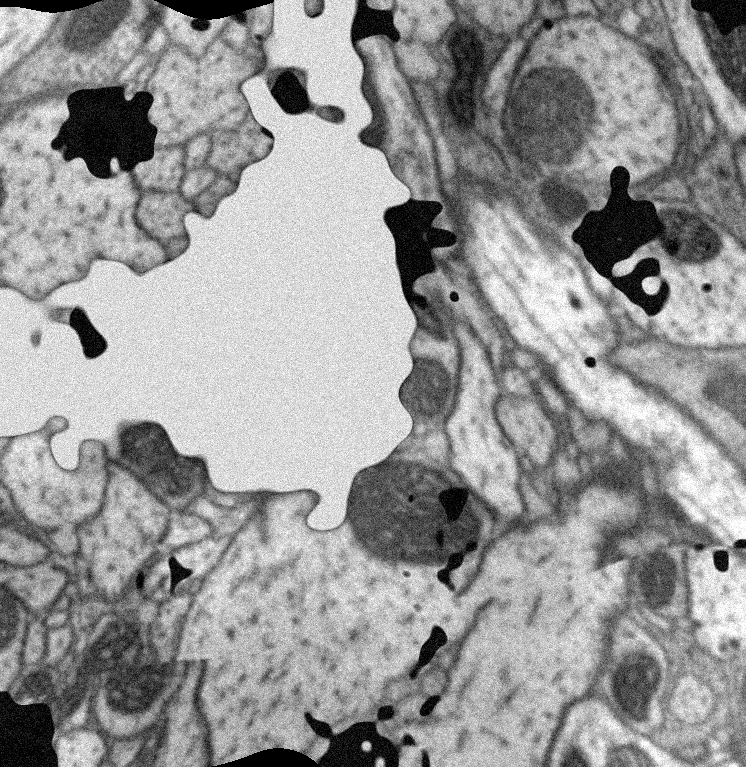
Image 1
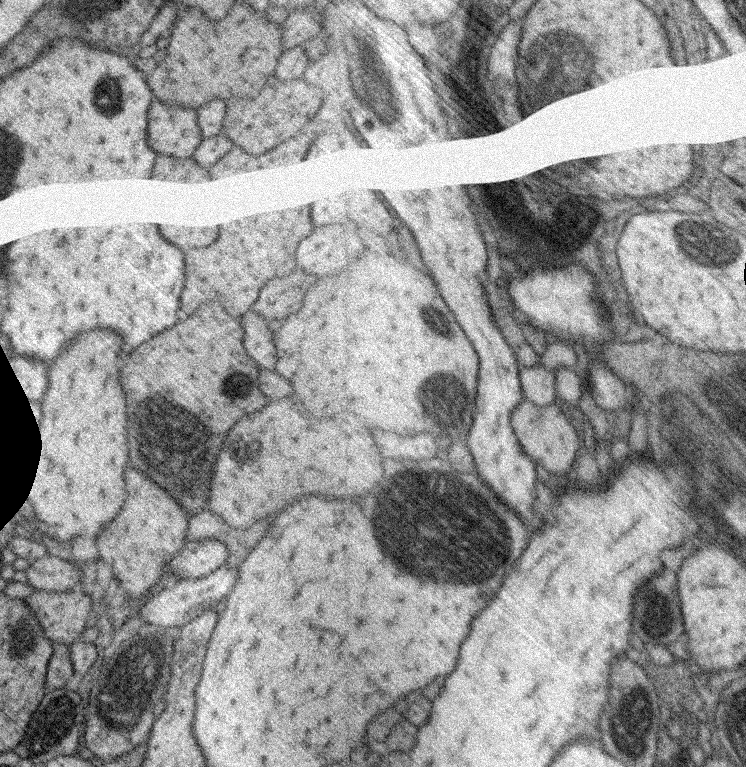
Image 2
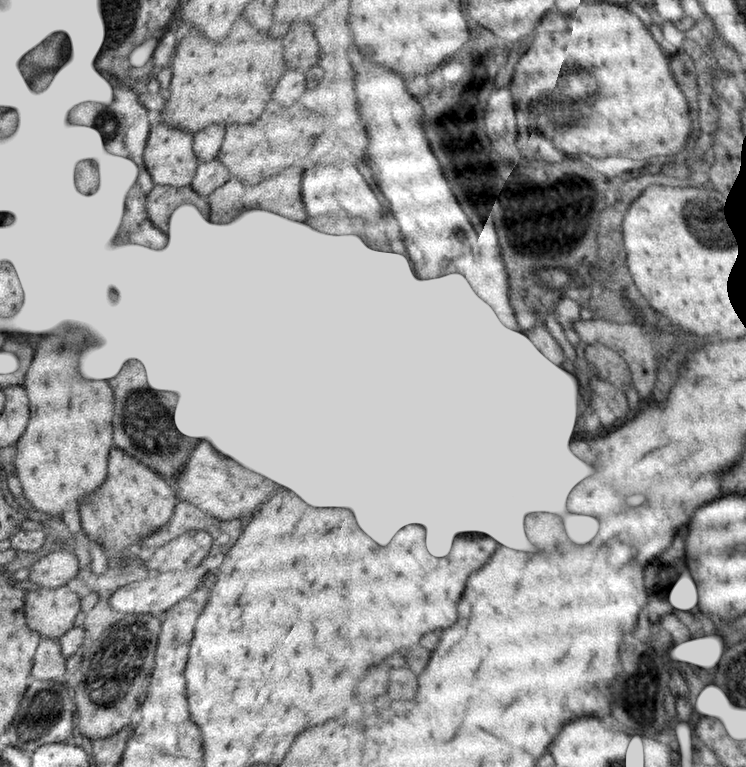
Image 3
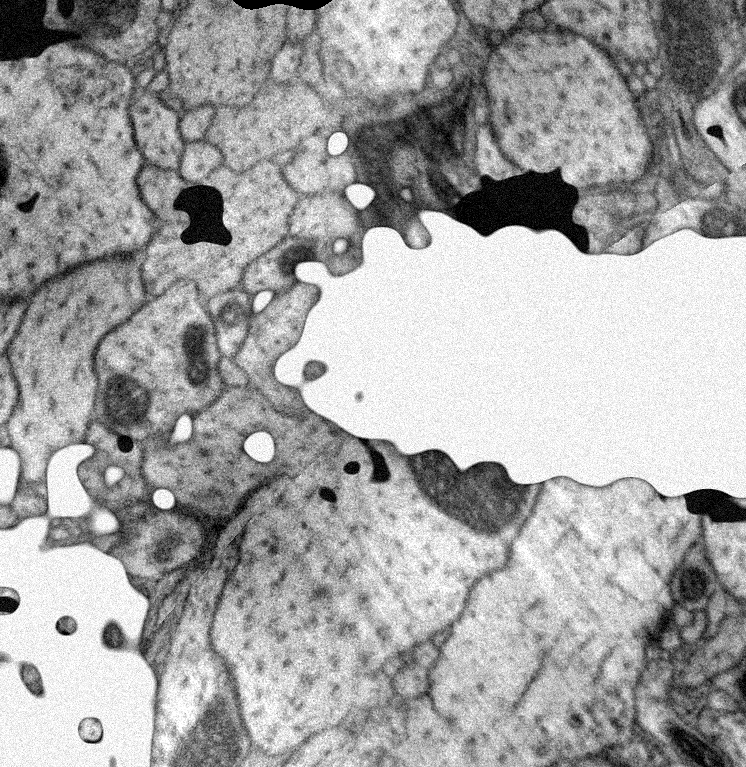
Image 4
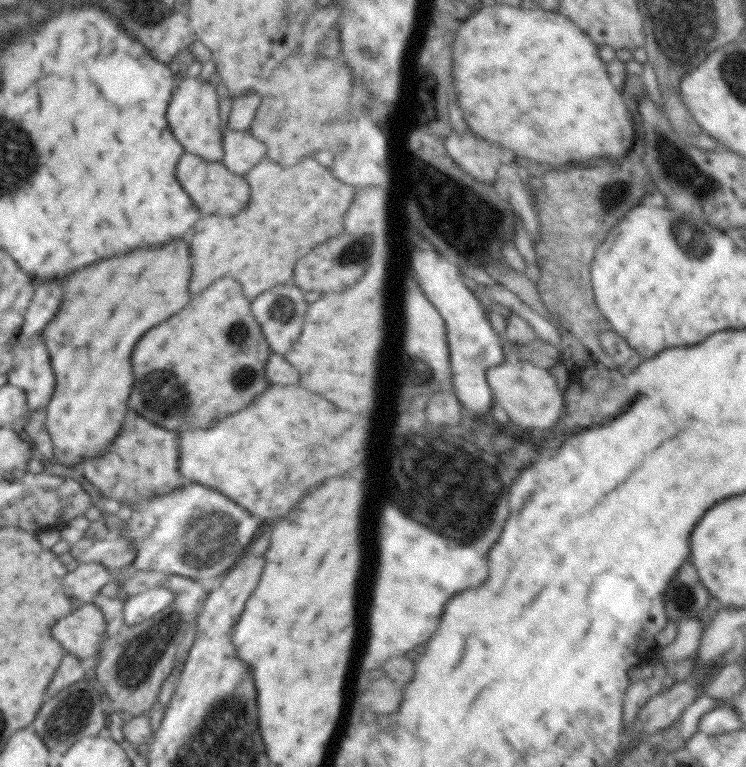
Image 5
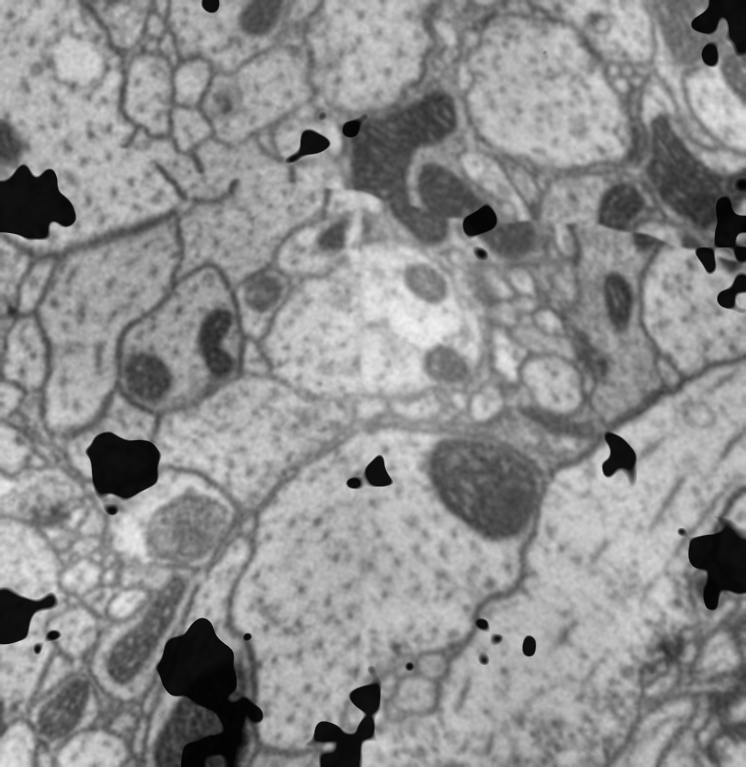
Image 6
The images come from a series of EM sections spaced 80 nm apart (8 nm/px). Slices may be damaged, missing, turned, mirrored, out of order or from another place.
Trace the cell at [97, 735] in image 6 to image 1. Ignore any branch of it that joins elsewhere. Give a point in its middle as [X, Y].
[78, 753]

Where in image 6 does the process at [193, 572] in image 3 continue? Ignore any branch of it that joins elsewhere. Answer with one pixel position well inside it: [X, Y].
[125, 602]

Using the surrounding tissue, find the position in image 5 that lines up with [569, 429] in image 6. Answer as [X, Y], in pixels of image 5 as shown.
[541, 430]

